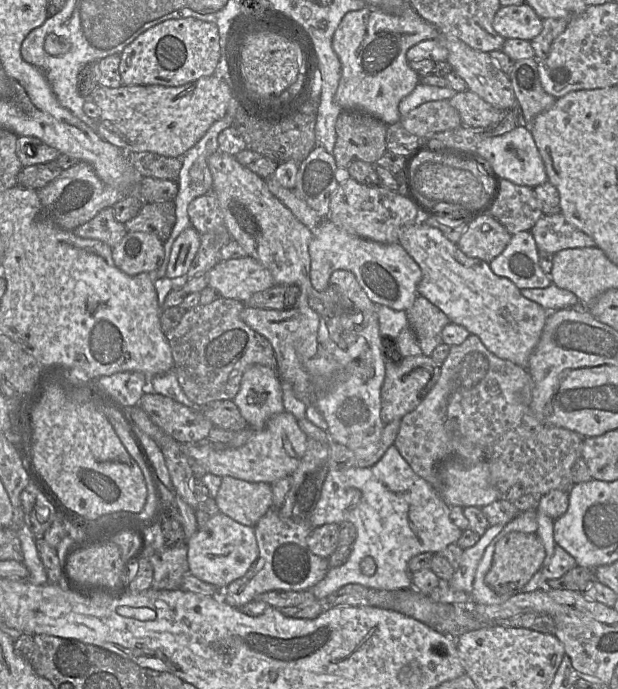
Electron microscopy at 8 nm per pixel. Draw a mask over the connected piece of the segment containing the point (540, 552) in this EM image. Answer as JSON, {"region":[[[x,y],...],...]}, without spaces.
{"region":[[[510,532],[496,543],[485,583],[498,594],[521,592],[535,573],[543,568],[545,556],[545,547],[536,533]]]}

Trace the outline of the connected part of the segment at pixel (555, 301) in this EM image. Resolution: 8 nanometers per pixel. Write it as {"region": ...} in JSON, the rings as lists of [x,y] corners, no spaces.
{"region":[[[553,283],[546,288],[522,289],[520,293],[523,297],[536,302],[548,312],[569,307],[580,307],[577,296],[568,290],[557,287]]]}

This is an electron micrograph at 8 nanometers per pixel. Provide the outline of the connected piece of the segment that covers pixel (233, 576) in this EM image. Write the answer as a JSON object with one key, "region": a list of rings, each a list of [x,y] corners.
{"region":[[[217,513],[187,541],[189,572],[198,579],[224,589],[245,575],[259,555],[254,527],[243,525],[224,513]]]}

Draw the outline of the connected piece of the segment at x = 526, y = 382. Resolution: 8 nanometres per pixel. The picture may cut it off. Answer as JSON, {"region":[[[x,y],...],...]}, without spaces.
{"region":[[[470,334],[463,343],[450,347],[447,358],[440,365],[440,374],[437,382],[421,403],[413,411],[403,416],[393,445],[409,464],[413,472],[429,483],[438,494],[440,492],[440,466],[444,461],[448,459],[479,461],[481,453],[489,466],[490,481],[492,485],[499,490],[502,497],[504,497],[508,490],[516,484],[520,485],[524,489],[525,494],[532,494],[536,497],[541,497],[552,490],[569,491],[573,485],[571,469],[574,463],[582,457],[582,445],[583,440],[586,437],[582,437],[579,433],[565,428],[545,425],[537,420],[530,410],[531,394],[532,379],[526,368],[520,367],[511,361],[495,356],[485,347],[477,335]]]}

